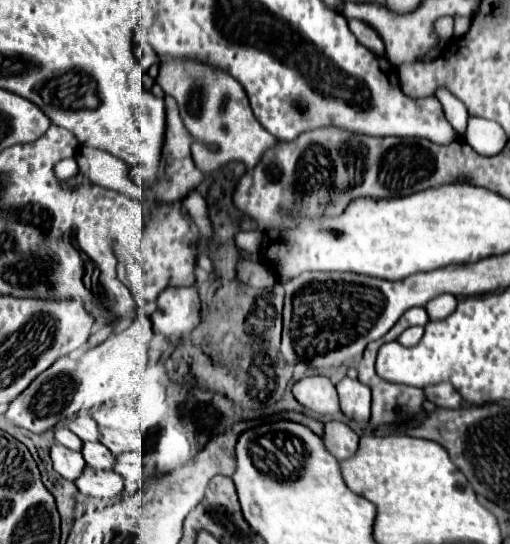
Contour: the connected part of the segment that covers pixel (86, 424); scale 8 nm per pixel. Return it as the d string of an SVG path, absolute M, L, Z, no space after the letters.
M88 414L74 418L74 420L68 424L68 428L70 428L76 436L80 436L84 442L100 442L100 428L98 428L98 424L96 424Z

